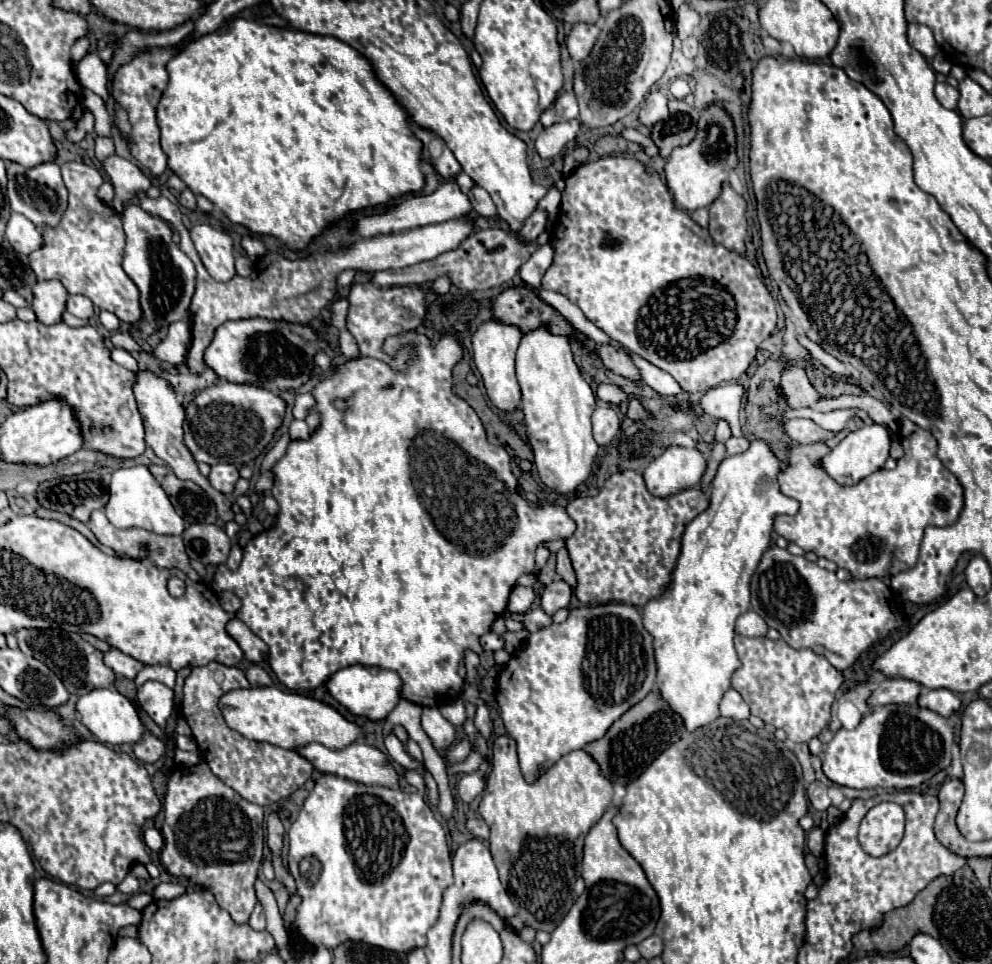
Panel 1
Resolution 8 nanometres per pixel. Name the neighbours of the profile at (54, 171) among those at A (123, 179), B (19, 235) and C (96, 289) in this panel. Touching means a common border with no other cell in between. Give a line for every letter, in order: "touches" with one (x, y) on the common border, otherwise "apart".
A: apart
B: touches (28, 219)
C: touches (67, 200)

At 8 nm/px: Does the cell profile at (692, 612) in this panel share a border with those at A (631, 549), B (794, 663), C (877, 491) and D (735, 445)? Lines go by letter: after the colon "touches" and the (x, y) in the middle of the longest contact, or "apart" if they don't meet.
A: touches (679, 551)
B: touches (738, 659)
C: touches (784, 494)
D: touches (742, 452)

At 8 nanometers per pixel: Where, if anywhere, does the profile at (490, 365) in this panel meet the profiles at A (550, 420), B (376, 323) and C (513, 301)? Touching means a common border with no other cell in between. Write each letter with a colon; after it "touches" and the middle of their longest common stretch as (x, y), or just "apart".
A: touches (515, 370)
B: apart
C: touches (509, 323)

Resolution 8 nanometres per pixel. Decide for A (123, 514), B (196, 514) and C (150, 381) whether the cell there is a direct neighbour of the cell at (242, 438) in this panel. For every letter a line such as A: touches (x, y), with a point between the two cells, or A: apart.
A: apart
B: apart
C: touches (183, 436)

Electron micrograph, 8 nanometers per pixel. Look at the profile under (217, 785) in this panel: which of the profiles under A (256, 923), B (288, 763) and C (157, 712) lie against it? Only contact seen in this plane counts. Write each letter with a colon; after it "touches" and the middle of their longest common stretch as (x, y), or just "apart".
A: touches (252, 911)
B: touches (232, 787)
C: apart

